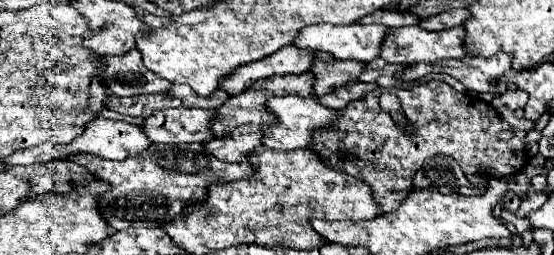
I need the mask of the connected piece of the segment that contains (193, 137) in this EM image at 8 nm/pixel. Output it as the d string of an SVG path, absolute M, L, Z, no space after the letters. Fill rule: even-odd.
M178 107L178 109L162 109L162 111L154 111L154 115L150 115L144 121L144 131L146 135L154 141L154 143L208 143L212 139L216 139L216 135L212 133L210 125L216 119L216 111L214 109L188 109L188 107Z

